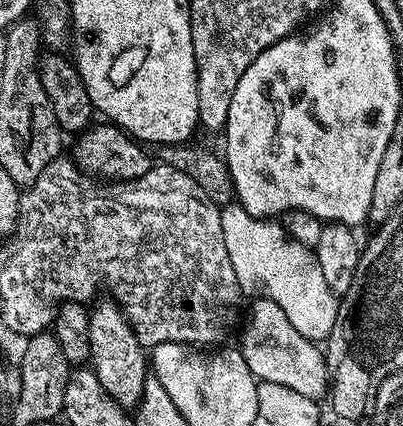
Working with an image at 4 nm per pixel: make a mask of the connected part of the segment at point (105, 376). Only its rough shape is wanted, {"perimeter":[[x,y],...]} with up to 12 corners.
{"perimeter":[[116,301],[89,311],[89,365],[116,404],[137,407],[147,351]]}

